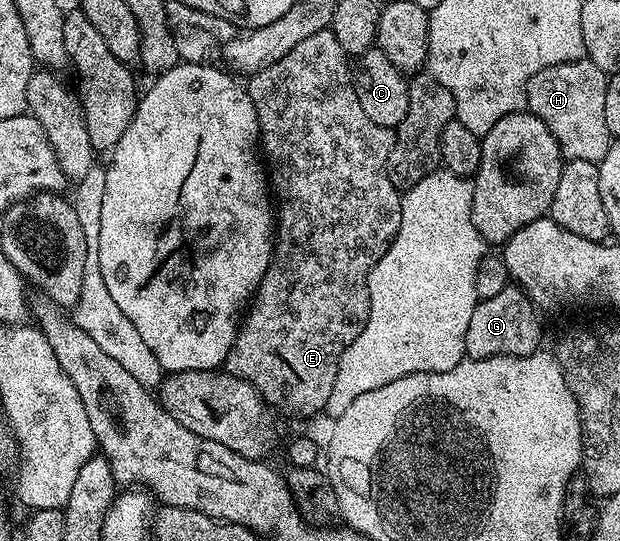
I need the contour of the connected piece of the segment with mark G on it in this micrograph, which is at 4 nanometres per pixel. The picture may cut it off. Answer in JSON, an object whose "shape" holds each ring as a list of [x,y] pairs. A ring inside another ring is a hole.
{"shape":[[[508,285],[495,297],[480,300],[467,324],[465,353],[470,359],[486,359],[496,355],[531,355],[542,346],[538,312],[520,287]]]}

